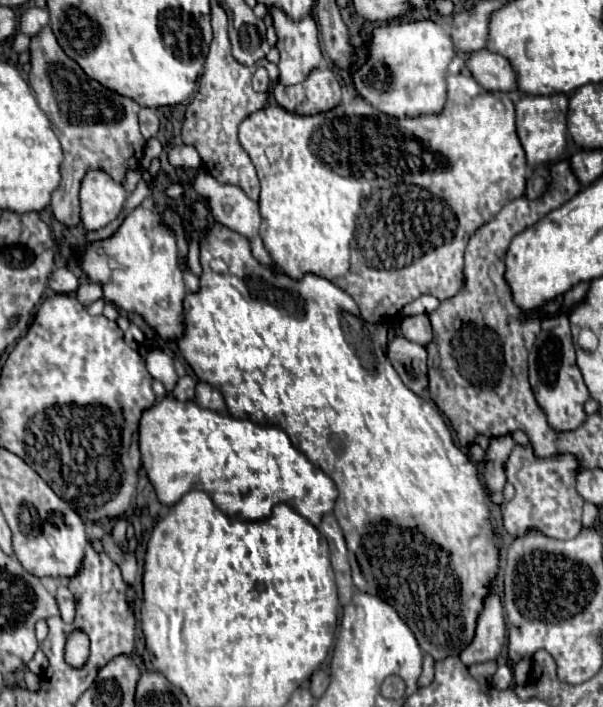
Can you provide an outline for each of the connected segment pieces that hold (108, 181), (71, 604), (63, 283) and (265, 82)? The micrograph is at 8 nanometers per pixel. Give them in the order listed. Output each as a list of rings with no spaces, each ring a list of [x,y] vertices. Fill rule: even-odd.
[[[89,169],[81,181],[81,221],[87,231],[95,231],[111,223],[125,205],[127,191],[115,183],[111,175]]]
[[[65,585],[57,589],[57,603],[59,603],[61,619],[71,625],[73,619],[75,619],[75,599],[73,599],[71,591],[69,591]]]
[[[55,269],[49,279],[49,289],[55,293],[75,293],[79,279],[69,269]]]
[[[258,67],[257,71],[254,73],[252,77],[253,89],[255,91],[266,91],[270,85],[271,80],[269,79],[268,73],[265,71],[263,67]]]

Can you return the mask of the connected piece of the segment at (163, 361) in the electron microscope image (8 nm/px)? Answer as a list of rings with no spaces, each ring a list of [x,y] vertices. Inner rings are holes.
[[[155,349],[155,351],[149,351],[147,355],[147,371],[153,375],[153,379],[161,381],[167,389],[167,393],[171,393],[175,389],[175,383],[177,383],[177,373],[173,369],[173,361],[169,355],[165,355],[163,351]]]

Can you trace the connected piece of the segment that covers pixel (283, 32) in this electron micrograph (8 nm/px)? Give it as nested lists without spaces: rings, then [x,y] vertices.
[[[271,7],[269,15],[273,17],[273,25],[275,25],[275,31],[277,31],[277,49],[281,53],[279,83],[283,83],[283,85],[301,83],[311,73],[311,69],[315,69],[321,63],[317,23],[315,23],[315,19],[311,15],[303,17],[301,21],[287,19],[287,15],[283,15],[283,11],[279,11],[279,7]]]

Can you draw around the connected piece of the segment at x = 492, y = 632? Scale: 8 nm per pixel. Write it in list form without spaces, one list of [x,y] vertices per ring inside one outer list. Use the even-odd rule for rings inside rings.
[[[495,581],[487,583],[489,593],[483,603],[483,611],[477,619],[477,631],[475,639],[465,647],[461,653],[461,661],[467,665],[467,661],[489,661],[495,659],[505,643],[505,619],[503,619],[503,605],[499,601],[497,585]]]

